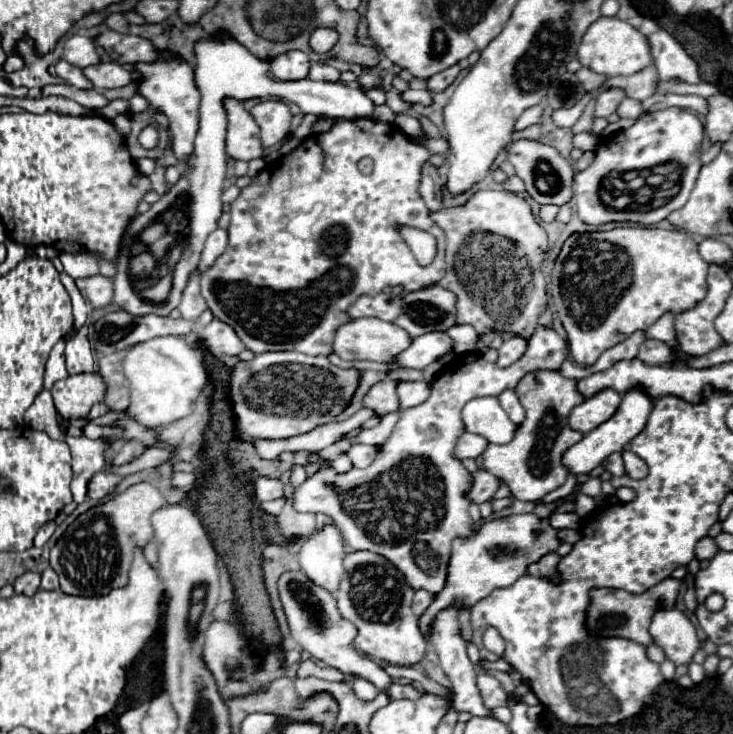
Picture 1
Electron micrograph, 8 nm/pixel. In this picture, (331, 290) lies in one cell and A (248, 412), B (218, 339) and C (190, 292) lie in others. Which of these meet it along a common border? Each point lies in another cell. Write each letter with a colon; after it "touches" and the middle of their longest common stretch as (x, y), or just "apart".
A: touches (293, 350)
B: touches (233, 330)
C: touches (200, 291)

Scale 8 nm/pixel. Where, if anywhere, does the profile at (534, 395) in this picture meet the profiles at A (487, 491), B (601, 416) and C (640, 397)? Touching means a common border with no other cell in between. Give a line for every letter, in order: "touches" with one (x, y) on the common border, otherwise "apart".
A: touches (491, 473)
B: touches (568, 417)
C: touches (566, 450)

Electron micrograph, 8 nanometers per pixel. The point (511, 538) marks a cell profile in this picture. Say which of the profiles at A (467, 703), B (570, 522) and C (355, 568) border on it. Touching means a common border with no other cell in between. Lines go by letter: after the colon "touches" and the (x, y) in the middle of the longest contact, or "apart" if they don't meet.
A: touches (439, 612)
B: touches (552, 525)
C: touches (420, 628)

